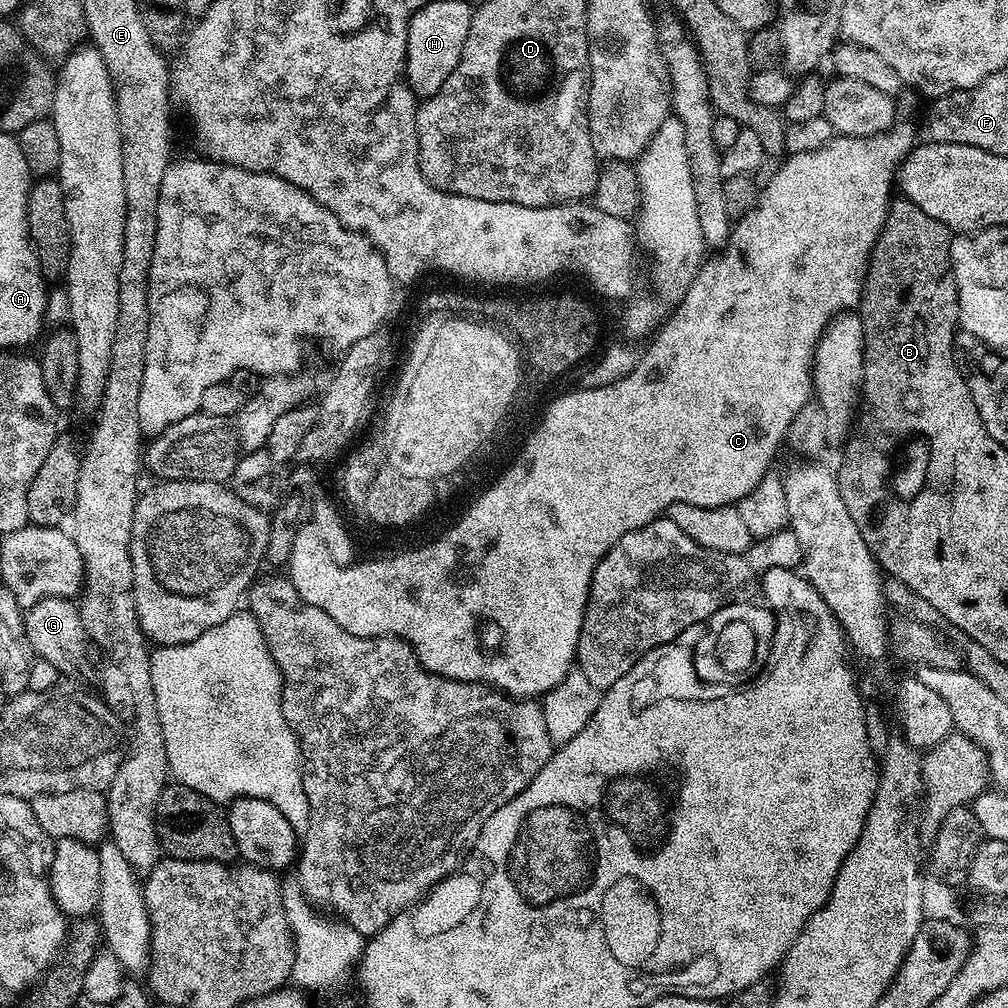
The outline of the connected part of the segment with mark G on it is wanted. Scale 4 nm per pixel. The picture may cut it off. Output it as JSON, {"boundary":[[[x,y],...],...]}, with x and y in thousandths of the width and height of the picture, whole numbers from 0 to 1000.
{"boundary":[[[63,591],[42,593],[34,601],[30,601],[24,608],[24,628],[30,637],[33,648],[39,654],[50,657],[60,666],[61,672],[92,670],[93,655],[87,652],[89,636],[83,628],[79,604],[70,594]]]}

